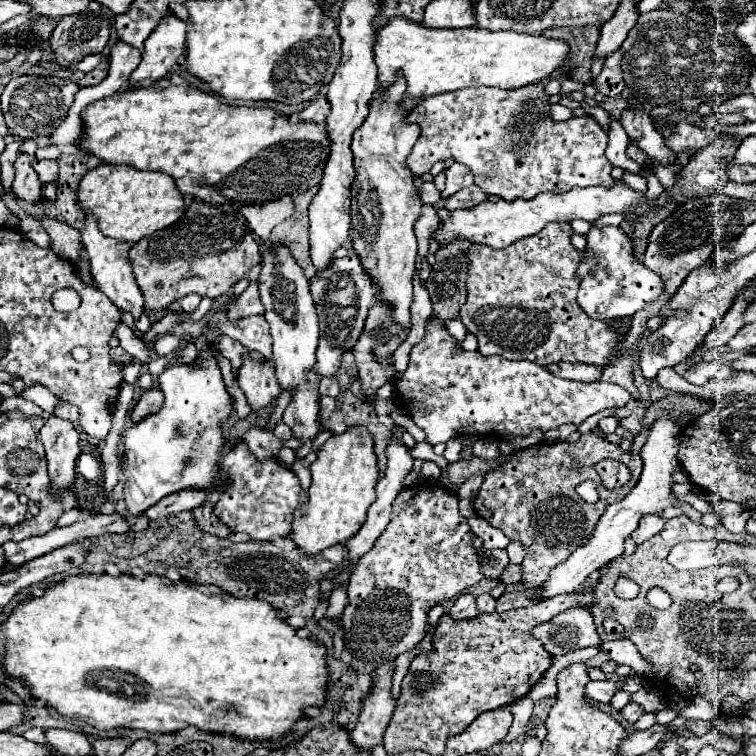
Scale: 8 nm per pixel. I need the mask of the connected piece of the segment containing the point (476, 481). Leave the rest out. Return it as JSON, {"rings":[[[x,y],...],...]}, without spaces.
{"rings":[[[482,476],[468,478],[468,480],[458,488],[458,498],[470,498],[470,500],[474,500],[474,498],[478,496],[480,486],[482,486]]]}

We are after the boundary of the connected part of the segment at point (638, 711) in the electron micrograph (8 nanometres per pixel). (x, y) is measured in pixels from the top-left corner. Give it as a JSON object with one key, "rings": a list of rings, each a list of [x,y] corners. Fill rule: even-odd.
{"rings":[[[630,702],[630,704],[622,710],[622,716],[624,716],[628,722],[636,722],[642,714],[644,714],[644,708],[642,708],[640,704],[636,704],[636,702]]]}

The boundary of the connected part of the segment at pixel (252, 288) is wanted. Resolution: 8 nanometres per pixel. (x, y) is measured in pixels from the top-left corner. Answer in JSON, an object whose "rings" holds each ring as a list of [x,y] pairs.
{"rings":[[[252,282],[246,288],[246,292],[242,292],[240,296],[234,296],[232,306],[226,310],[226,318],[228,318],[228,322],[236,324],[238,320],[256,316],[256,314],[264,314],[264,306],[258,296],[258,282]]]}

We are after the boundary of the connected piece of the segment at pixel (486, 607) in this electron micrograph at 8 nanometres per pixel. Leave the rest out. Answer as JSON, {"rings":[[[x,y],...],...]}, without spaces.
{"rings":[[[480,594],[478,600],[476,600],[476,604],[478,604],[478,610],[480,610],[482,614],[496,610],[496,598],[490,596],[490,594]]]}

